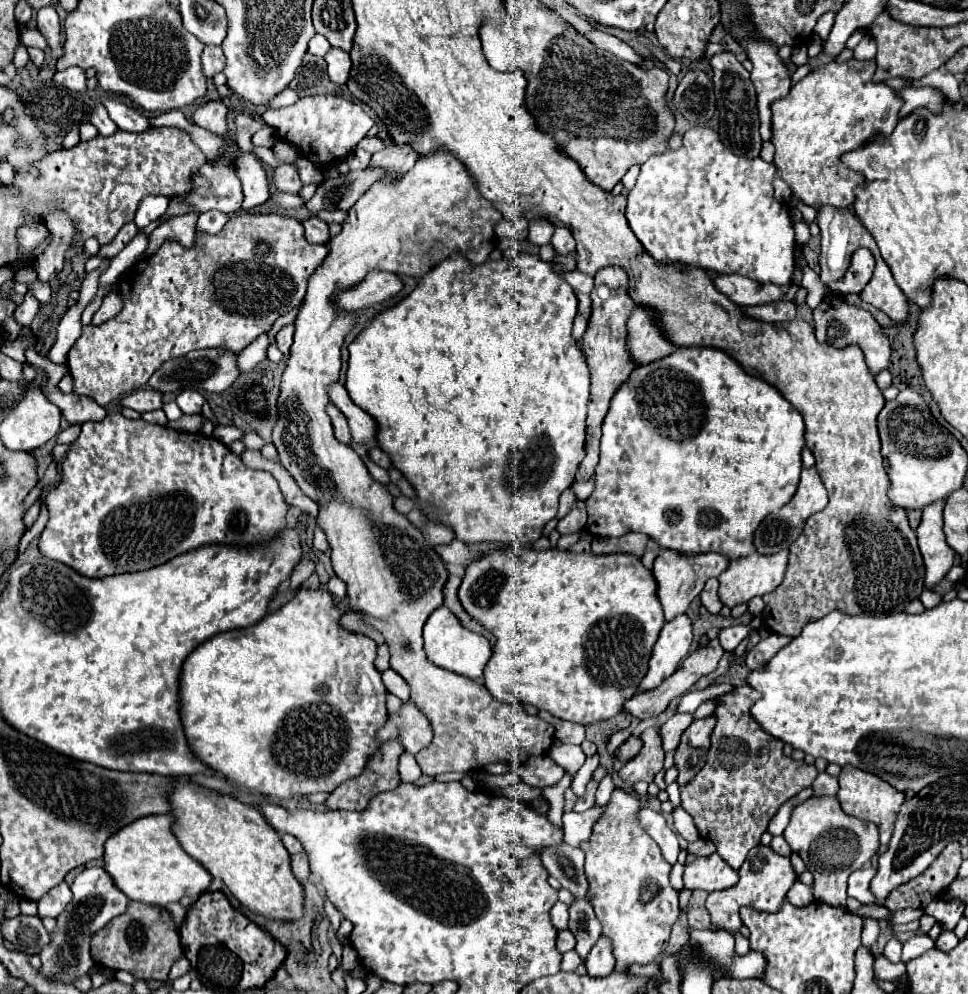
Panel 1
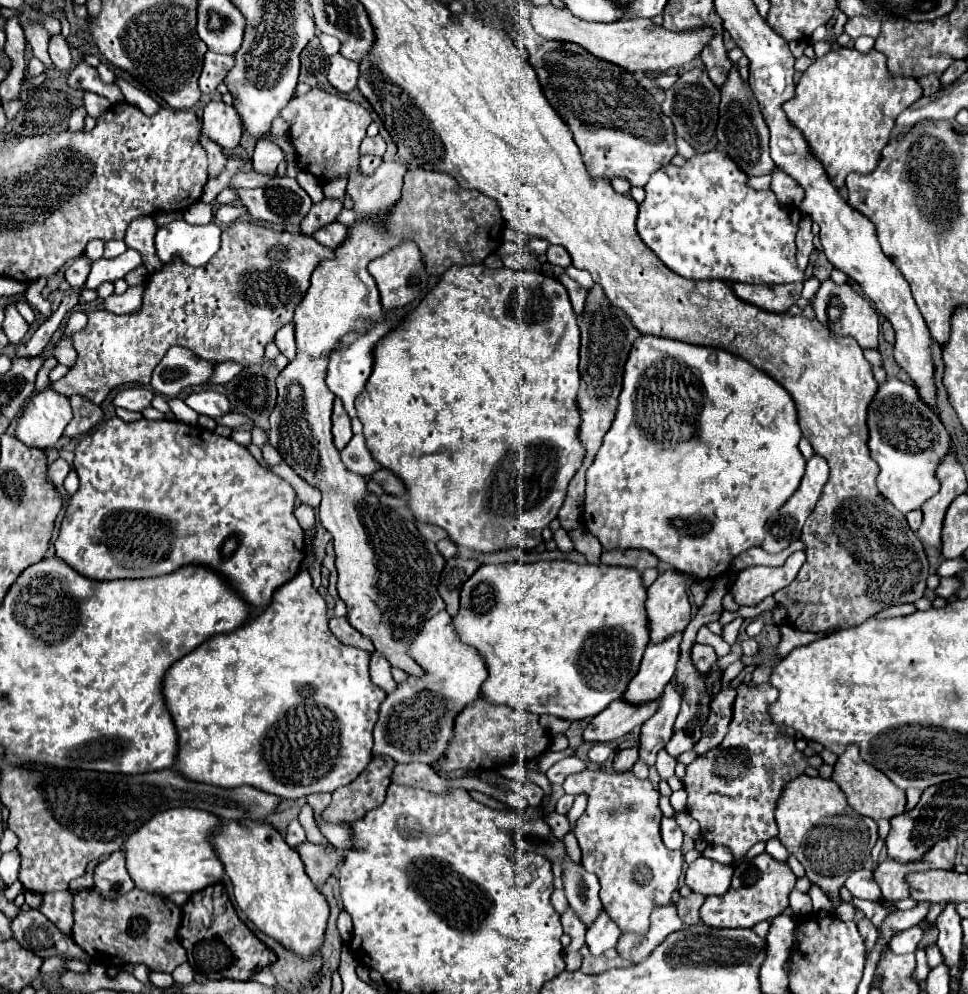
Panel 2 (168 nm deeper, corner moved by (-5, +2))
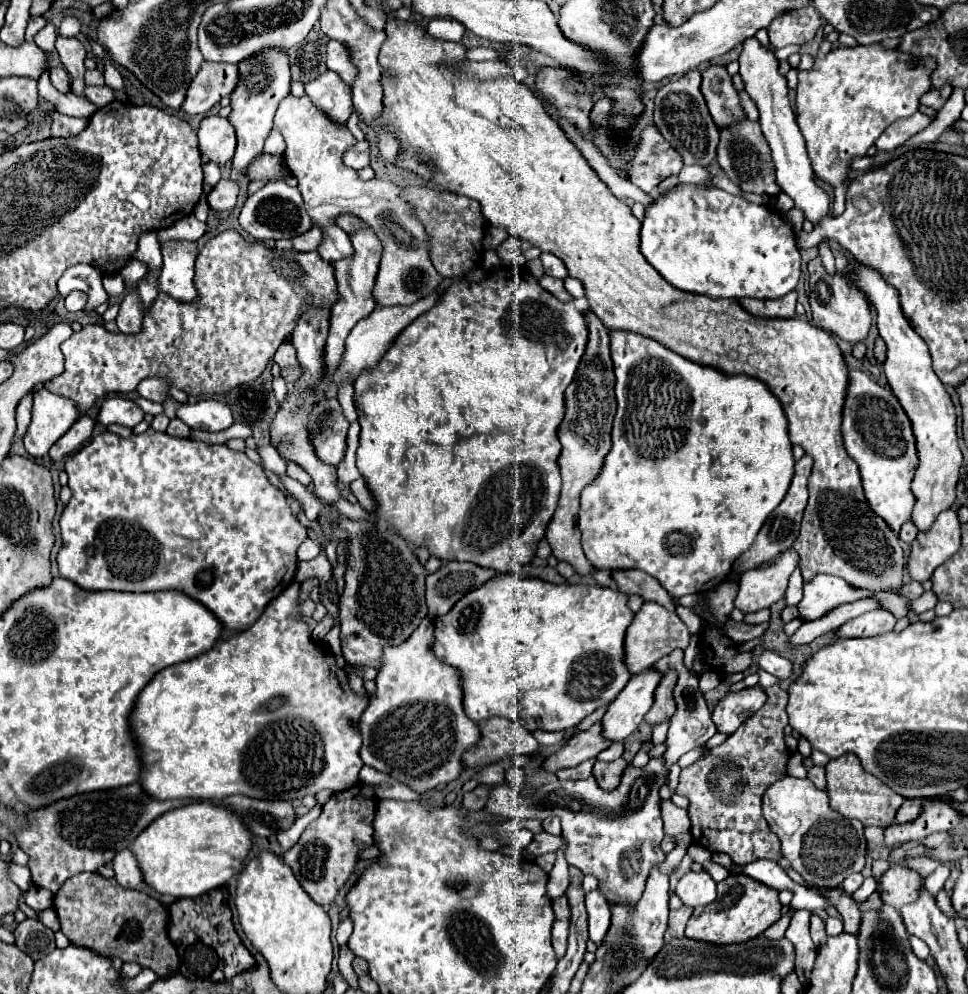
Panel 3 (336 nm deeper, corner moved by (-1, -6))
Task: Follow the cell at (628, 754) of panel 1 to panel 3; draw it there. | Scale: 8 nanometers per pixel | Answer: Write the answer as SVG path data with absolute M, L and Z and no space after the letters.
M619 758L615 762L595 762L593 776L603 790L613 790L619 786L625 766L627 766L627 762L623 758Z

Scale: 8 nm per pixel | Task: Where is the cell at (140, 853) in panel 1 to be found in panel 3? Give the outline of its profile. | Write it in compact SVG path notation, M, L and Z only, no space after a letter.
M191 802L159 816L159 820L135 838L131 848L139 860L145 882L159 894L197 898L227 884L231 876L241 870L251 844L251 832L247 832L227 808L219 808L219 804L213 802Z

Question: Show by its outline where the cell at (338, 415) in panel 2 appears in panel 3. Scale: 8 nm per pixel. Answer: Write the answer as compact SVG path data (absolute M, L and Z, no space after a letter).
M321 398L319 404L315 404L315 410L311 410L307 422L307 430L319 460L329 466L337 466L345 456L349 430L349 422L343 416L337 398Z

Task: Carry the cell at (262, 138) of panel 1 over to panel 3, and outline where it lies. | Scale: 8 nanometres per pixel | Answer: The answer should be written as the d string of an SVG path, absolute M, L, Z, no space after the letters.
M261 154L247 172L249 180L261 180L261 178L283 178L285 176L285 164L279 156L271 154Z

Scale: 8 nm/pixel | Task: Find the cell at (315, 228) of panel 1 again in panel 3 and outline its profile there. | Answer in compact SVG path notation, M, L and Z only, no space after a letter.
M327 226L323 228L323 242L321 246L317 248L317 252L321 254L323 260L327 262L337 262L337 260L343 260L343 258L351 258L353 256L353 246L351 246L351 240L349 236L339 228L339 226Z

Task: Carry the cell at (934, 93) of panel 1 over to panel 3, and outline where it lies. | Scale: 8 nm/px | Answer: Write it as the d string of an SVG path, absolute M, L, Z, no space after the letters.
M915 112L913 116L909 118L903 118L903 120L897 120L895 124L891 124L881 136L879 140L875 140L875 148L879 152L893 152L897 150L899 146L903 146L913 134L917 134L919 130L927 128L931 124L931 118L921 114L921 112Z

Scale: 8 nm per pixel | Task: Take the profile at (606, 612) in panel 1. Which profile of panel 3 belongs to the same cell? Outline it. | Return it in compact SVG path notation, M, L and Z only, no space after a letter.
M499 574L493 580L489 580L487 584L483 584L481 588L463 596L451 608L451 612L435 618L433 654L443 664L447 664L459 672L461 688L463 688L463 710L475 724L481 724L493 716L501 716L501 718L509 718L509 720L517 722L519 726L523 726L529 732L533 732L533 730L547 730L547 732L567 730L567 728L577 726L585 716L589 716L597 708L613 702L615 696L629 682L631 676L629 676L627 666L623 664L623 654L625 654L623 640L625 640L625 632L627 632L631 620L633 620L633 612L627 608L627 594L619 592L617 588L587 586L587 584L549 584L549 582L537 580L537 578L515 578L511 574Z

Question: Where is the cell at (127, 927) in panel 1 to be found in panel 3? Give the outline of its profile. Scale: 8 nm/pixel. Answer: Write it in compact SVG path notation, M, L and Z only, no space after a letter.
M81 872L65 880L53 906L61 920L61 932L71 944L91 948L103 956L119 956L123 962L137 962L143 968L151 968L159 978L177 972L179 956L167 936L169 910L153 896L127 890L115 878L109 880L97 872Z

